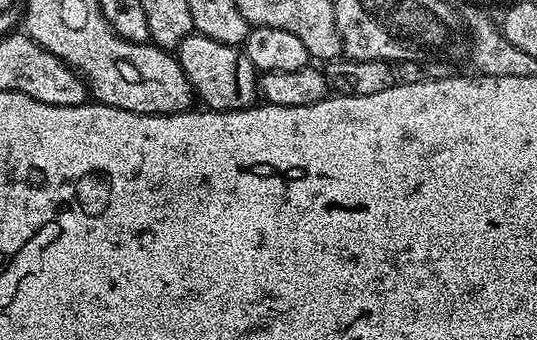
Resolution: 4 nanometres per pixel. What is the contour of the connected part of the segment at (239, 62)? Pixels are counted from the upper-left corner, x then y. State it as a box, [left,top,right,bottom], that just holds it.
[178,33,258,111]

